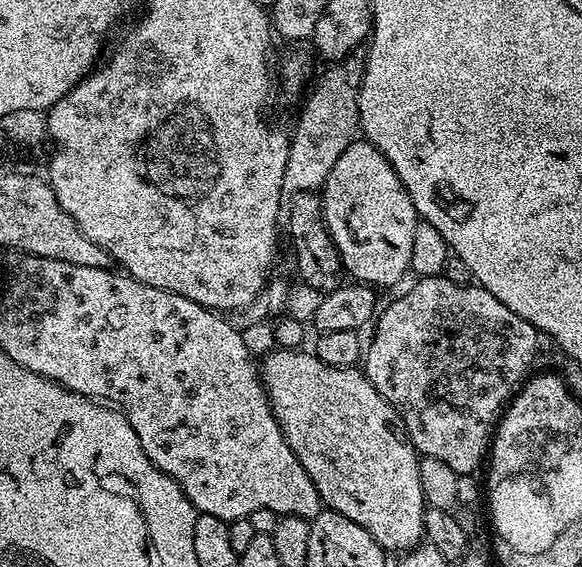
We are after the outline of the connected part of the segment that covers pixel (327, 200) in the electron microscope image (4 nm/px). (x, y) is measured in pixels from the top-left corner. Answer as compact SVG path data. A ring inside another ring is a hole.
M357 138L343 150L331 172L327 174L323 191L320 193L321 205L325 211L325 225L341 255L341 267L349 272L354 281L368 284L382 290L388 284L397 284L410 271L411 245L415 238L415 226L419 217L399 174L383 158L383 154L364 138Z

